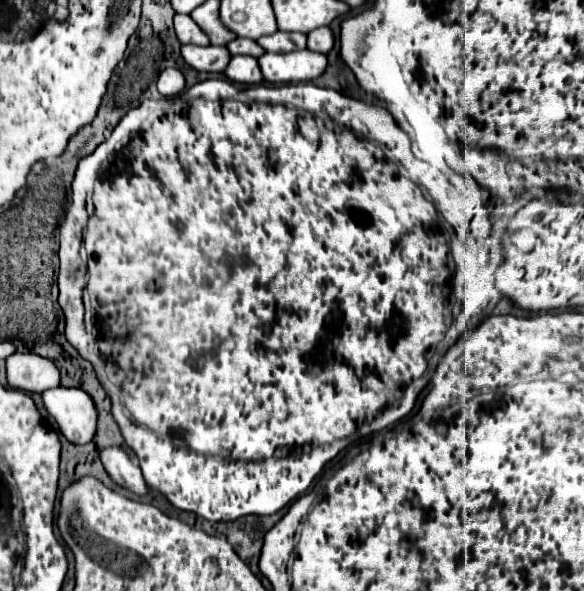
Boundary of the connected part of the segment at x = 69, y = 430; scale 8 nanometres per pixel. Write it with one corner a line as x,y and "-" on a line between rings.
55,387
41,393
43,407
57,421
59,431
77,445
83,445
95,435
97,411
93,399
79,391
67,387

